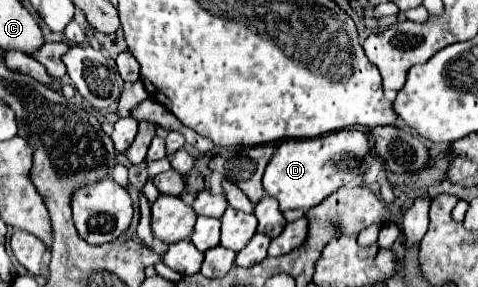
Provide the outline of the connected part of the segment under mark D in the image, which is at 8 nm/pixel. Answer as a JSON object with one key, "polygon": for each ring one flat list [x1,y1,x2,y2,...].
{"polygon":[[339,130,311,139,285,139,265,168,263,188,269,196,277,198,281,212,291,208,309,210,333,194,339,186,351,186,359,180,361,158,367,152,367,146,367,134,361,134,359,130]]}

